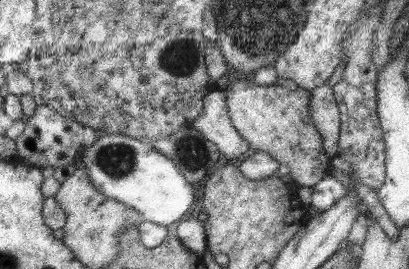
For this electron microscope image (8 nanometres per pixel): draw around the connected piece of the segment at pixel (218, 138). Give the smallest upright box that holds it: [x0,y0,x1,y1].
[191,89,250,162]

